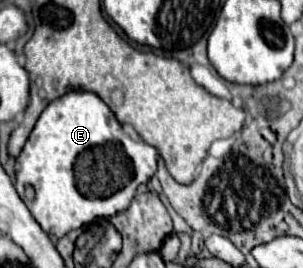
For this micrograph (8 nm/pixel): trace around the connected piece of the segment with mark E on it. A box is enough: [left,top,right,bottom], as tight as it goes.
[16,90,156,238]

